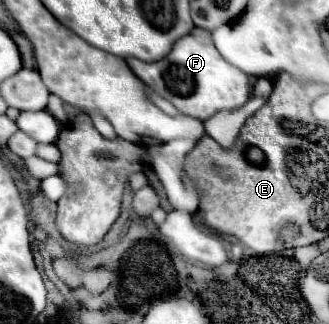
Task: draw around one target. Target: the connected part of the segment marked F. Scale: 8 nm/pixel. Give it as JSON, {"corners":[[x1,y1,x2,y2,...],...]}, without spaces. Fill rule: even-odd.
{"corners":[[198,27,192,29,190,35,178,39,174,49,164,59,144,63,130,57,126,63,146,85,150,85,150,89,154,89,154,93,168,99,176,109,180,109,180,113,200,121,206,121,216,111,232,111,242,107,252,91,250,79,218,55,210,39,210,31]]}

